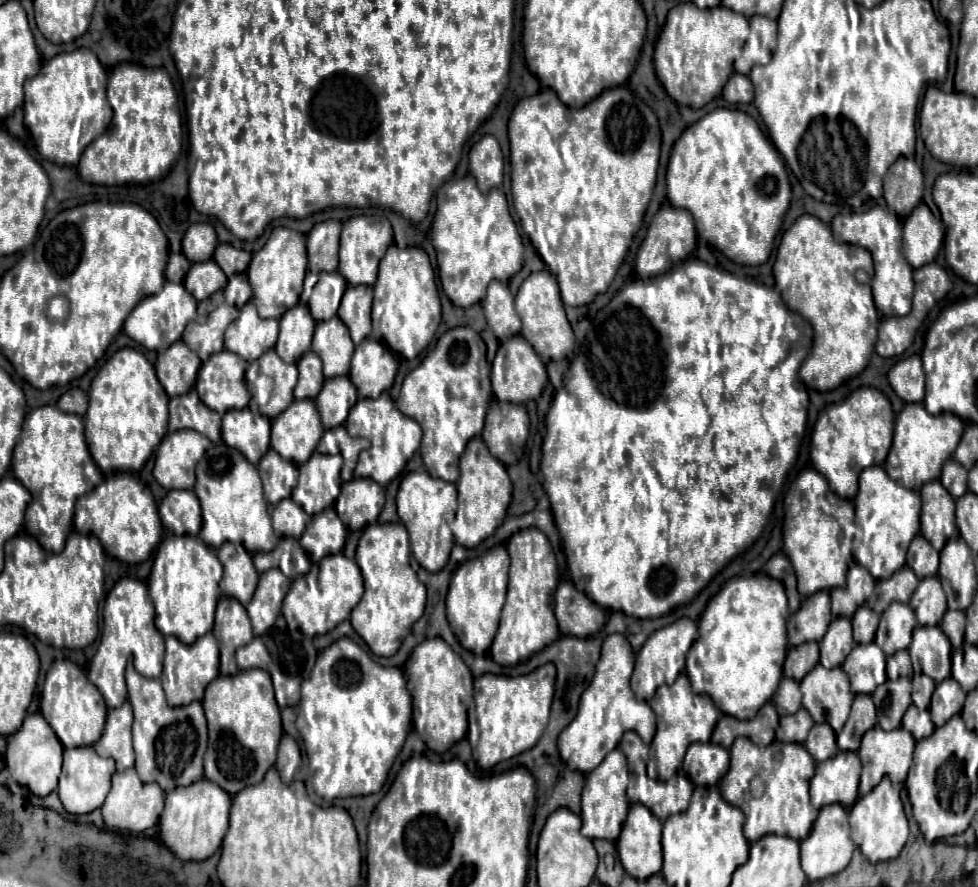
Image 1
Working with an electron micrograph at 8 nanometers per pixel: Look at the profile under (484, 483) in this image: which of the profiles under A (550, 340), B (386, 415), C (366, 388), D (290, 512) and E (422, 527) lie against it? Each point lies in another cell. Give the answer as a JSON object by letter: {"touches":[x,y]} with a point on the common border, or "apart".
{"A":"apart","B":"apart","C":"apart","D":"apart","E":{"touches":[455,513]}}

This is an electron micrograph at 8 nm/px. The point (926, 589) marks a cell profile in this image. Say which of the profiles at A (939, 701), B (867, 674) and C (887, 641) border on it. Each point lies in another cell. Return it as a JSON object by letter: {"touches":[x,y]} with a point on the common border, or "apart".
{"A":"apart","B":"apart","C":{"touches":[914,613]}}

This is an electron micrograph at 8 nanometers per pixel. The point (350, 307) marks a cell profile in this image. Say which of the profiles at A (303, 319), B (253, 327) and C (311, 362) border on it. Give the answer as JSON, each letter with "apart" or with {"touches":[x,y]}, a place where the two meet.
{"A":"apart","B":"apart","C":"apart"}

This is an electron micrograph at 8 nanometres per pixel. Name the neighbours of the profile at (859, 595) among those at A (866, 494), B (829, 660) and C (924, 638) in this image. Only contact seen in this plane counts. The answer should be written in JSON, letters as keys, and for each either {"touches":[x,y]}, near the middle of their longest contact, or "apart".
{"A":{"touches":[866,568]},"B":{"touches":[842,616]},"C":"apart"}

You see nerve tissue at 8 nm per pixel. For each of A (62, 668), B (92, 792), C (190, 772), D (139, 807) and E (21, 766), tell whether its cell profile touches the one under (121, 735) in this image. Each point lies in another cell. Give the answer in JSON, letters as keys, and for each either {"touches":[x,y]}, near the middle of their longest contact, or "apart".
{"A":{"touches":[103,728]},"B":{"touches":[105,756]},"C":{"touches":[131,732]},"D":{"touches":[124,770]},"E":"apart"}

